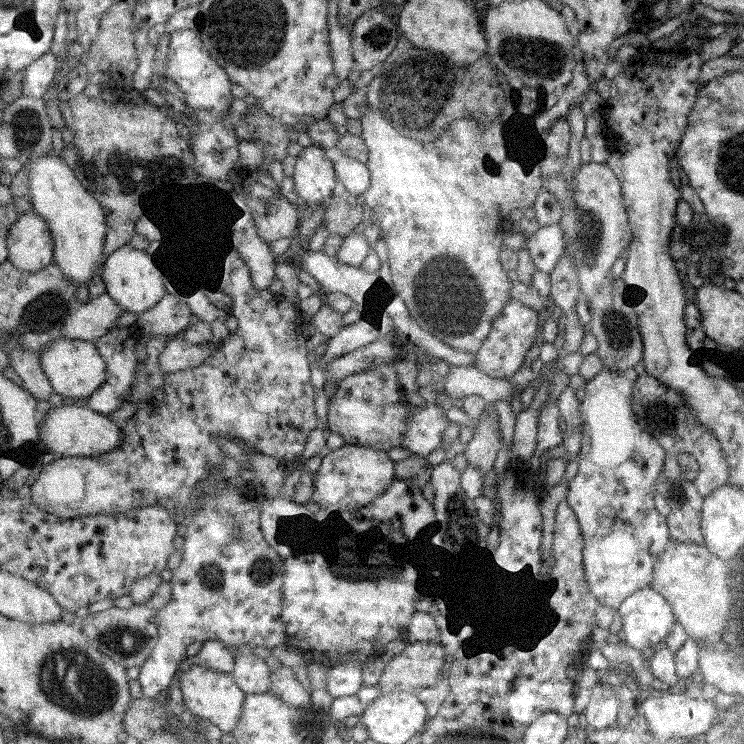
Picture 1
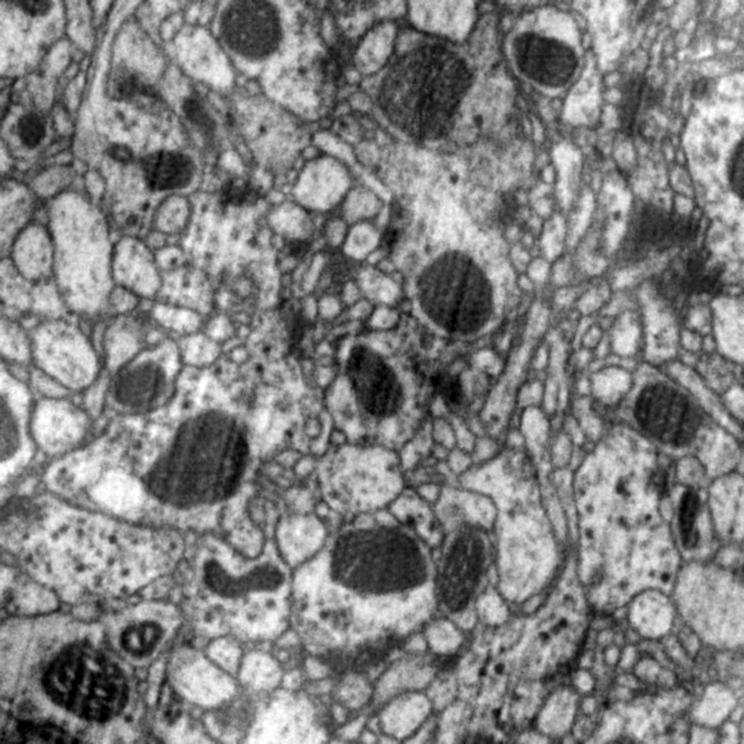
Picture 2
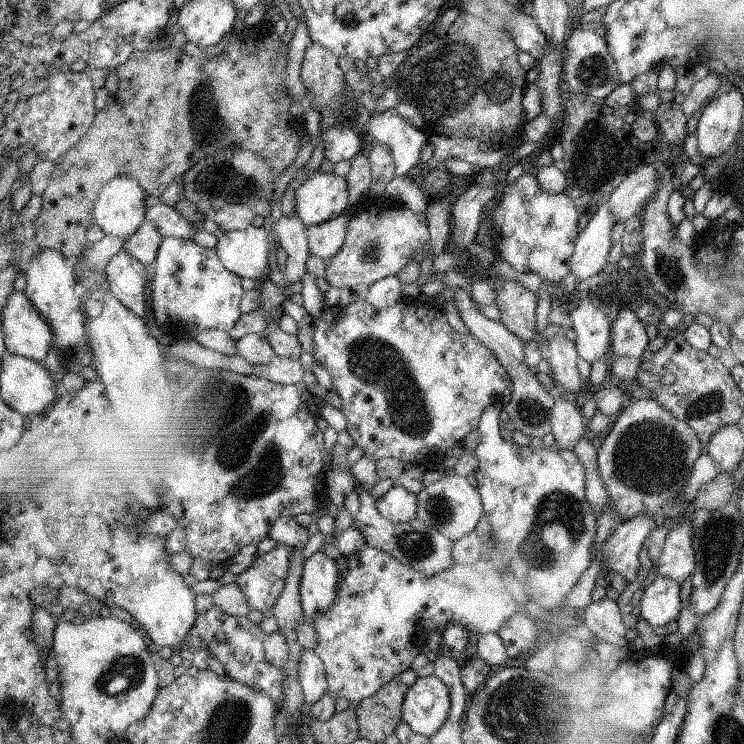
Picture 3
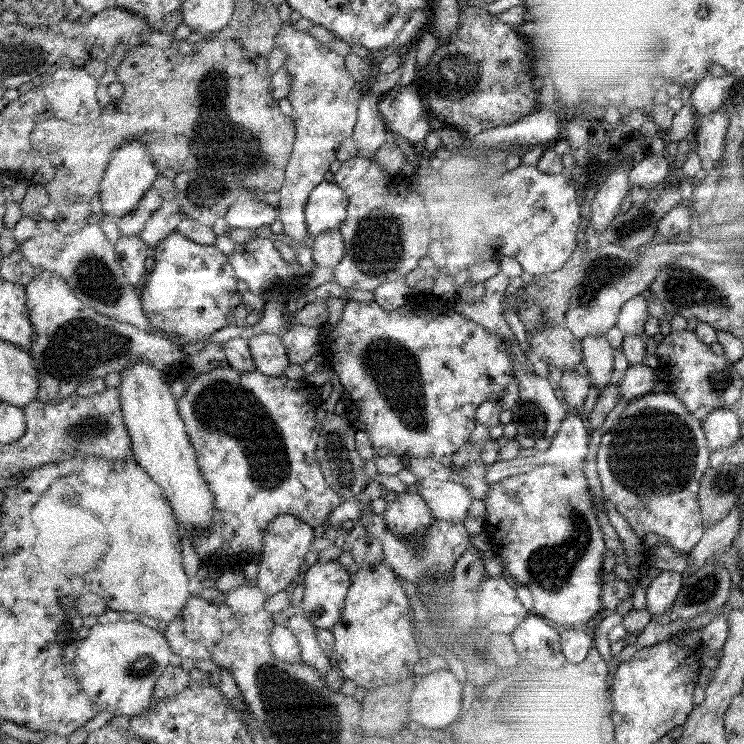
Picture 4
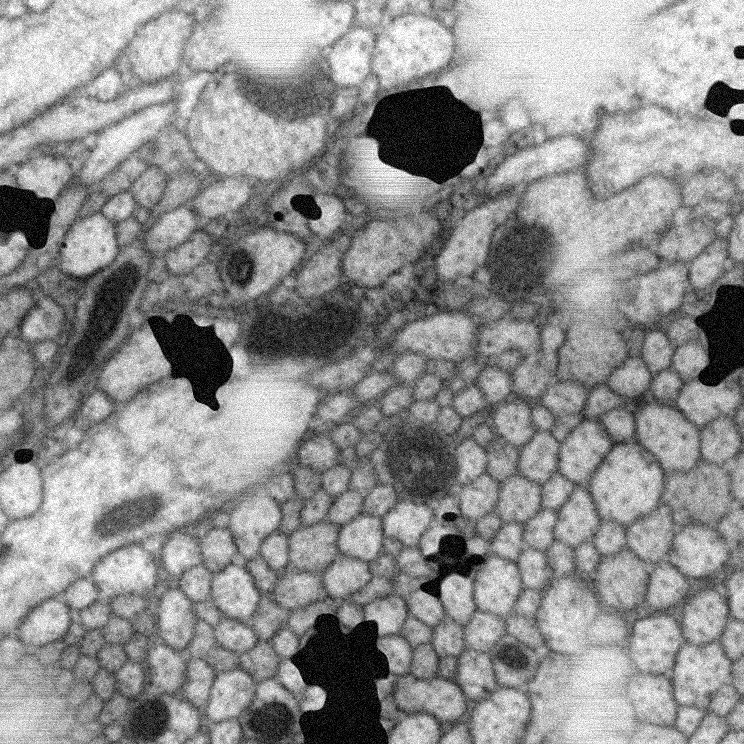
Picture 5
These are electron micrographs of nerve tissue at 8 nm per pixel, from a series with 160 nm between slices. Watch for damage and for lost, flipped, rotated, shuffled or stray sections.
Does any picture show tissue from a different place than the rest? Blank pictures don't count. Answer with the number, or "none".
5

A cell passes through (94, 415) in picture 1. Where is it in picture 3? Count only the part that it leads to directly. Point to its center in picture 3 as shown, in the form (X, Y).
(27, 385)

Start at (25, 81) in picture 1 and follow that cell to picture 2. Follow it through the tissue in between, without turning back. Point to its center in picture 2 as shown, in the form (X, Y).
(42, 84)

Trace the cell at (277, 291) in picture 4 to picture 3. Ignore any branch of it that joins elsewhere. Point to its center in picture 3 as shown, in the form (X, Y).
(246, 253)

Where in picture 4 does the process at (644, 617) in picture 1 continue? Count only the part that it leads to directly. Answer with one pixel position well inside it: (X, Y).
(666, 587)

